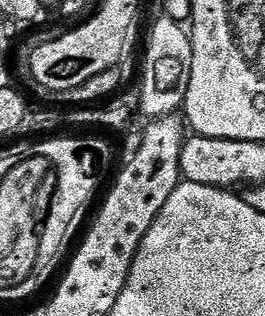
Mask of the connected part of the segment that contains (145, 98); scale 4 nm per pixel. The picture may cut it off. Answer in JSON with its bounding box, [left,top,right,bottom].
[139,16,193,119]

